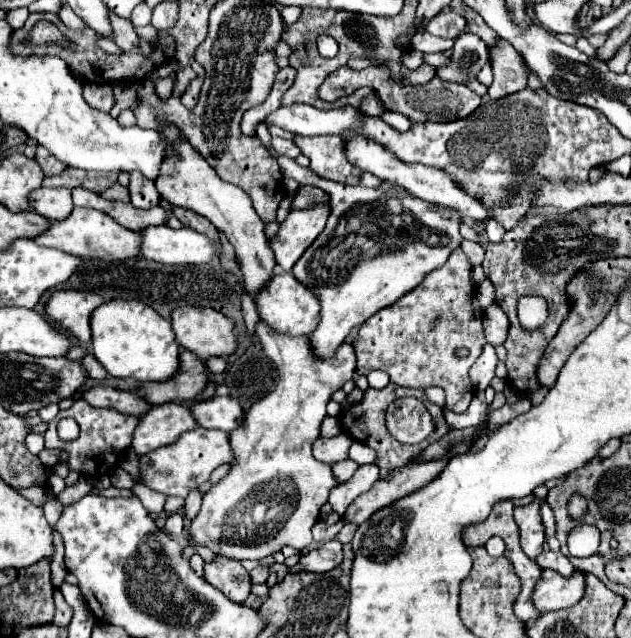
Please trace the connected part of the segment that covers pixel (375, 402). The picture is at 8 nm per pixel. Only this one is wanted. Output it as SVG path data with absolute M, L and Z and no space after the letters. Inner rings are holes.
M393 383L388 384L383 389L368 388L362 396L360 402L352 404L348 410L342 410L340 414L340 428L342 432L350 434L356 442L362 442L362 444L368 444L370 448L378 450L378 466L380 468L398 468L402 464L406 464L413 456L418 454L420 450L428 447L430 442L438 440L440 436L444 436L448 432L448 424L444 416L442 416L442 410L437 405L427 401L424 390L414 388L404 388L397 386ZM415 395L415 398L421 400L428 412L430 412L434 421L434 431L424 441L419 444L400 444L393 436L388 432L386 428L386 408L396 400L396 398L404 398L404 396Z

